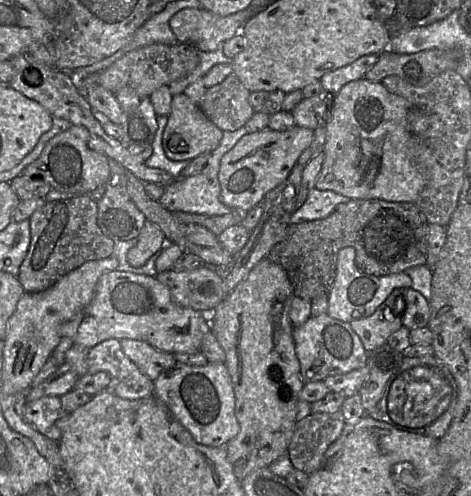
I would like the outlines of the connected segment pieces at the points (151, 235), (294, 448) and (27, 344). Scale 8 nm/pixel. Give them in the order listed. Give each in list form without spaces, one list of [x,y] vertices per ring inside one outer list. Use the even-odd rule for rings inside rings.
[[[148,220],[145,221],[137,239],[137,244],[127,253],[128,262],[133,267],[143,266],[167,243],[160,228]]]
[[[341,410],[311,412],[296,422],[288,446],[293,467],[307,475],[318,470],[326,450],[340,436],[345,423]]]
[[[113,255],[101,260],[88,261],[63,276],[49,289],[24,293],[21,296],[8,319],[3,340],[1,393],[12,395],[28,390],[33,378],[59,344],[62,324],[73,319],[91,302],[100,277],[117,270],[118,263]]]

